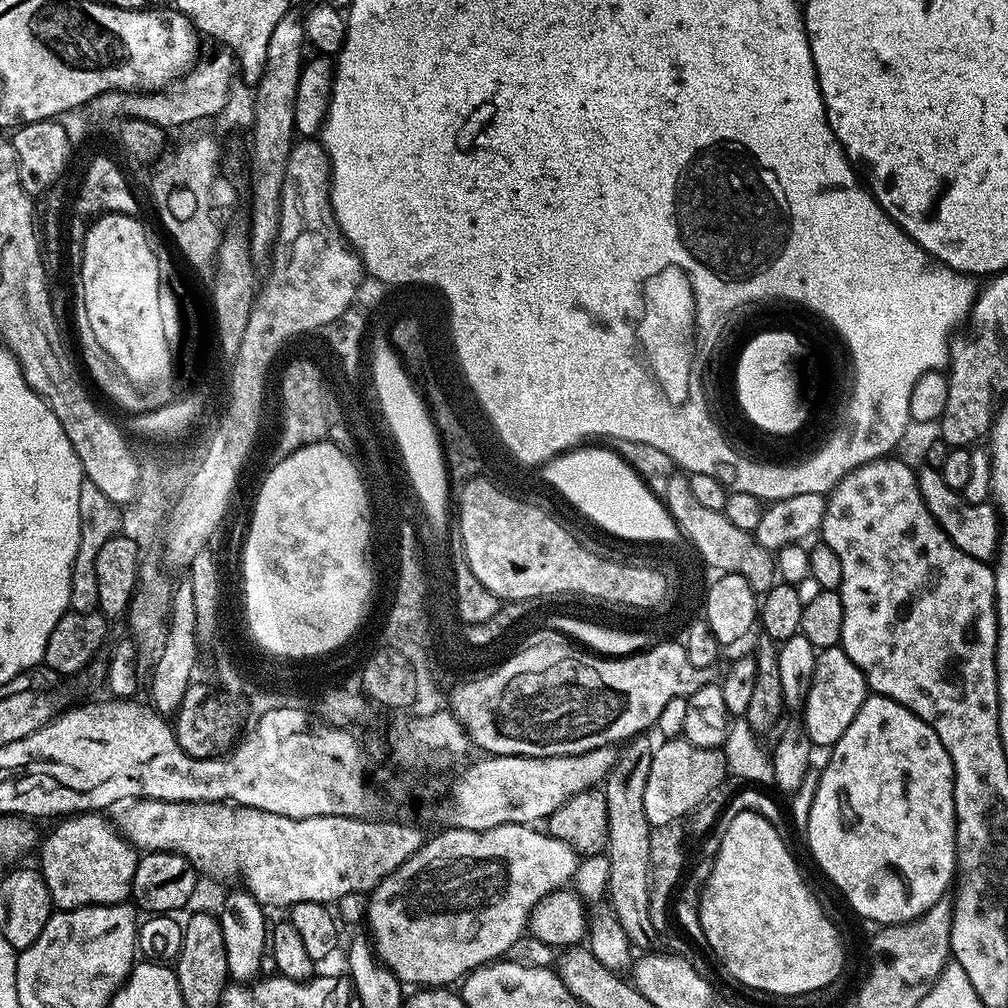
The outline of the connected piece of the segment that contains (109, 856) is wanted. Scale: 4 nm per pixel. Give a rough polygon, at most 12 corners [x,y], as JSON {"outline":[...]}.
{"outline":[[100,814],[39,845],[57,909],[123,904],[138,859]]}

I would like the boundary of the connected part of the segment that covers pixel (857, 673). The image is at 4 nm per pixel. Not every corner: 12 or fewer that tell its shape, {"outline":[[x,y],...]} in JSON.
{"outline":[[843,647],[821,648],[804,708],[831,749],[870,695]]}

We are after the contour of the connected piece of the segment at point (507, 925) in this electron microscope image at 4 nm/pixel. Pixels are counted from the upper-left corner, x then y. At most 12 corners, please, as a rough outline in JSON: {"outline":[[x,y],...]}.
{"outline":[[428,858],[367,897],[378,959],[443,988],[503,957],[576,875]]}

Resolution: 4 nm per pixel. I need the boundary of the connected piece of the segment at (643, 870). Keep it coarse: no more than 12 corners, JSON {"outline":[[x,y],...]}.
{"outline":[[633,736],[604,779],[611,911],[640,950],[657,947],[646,778]]}

